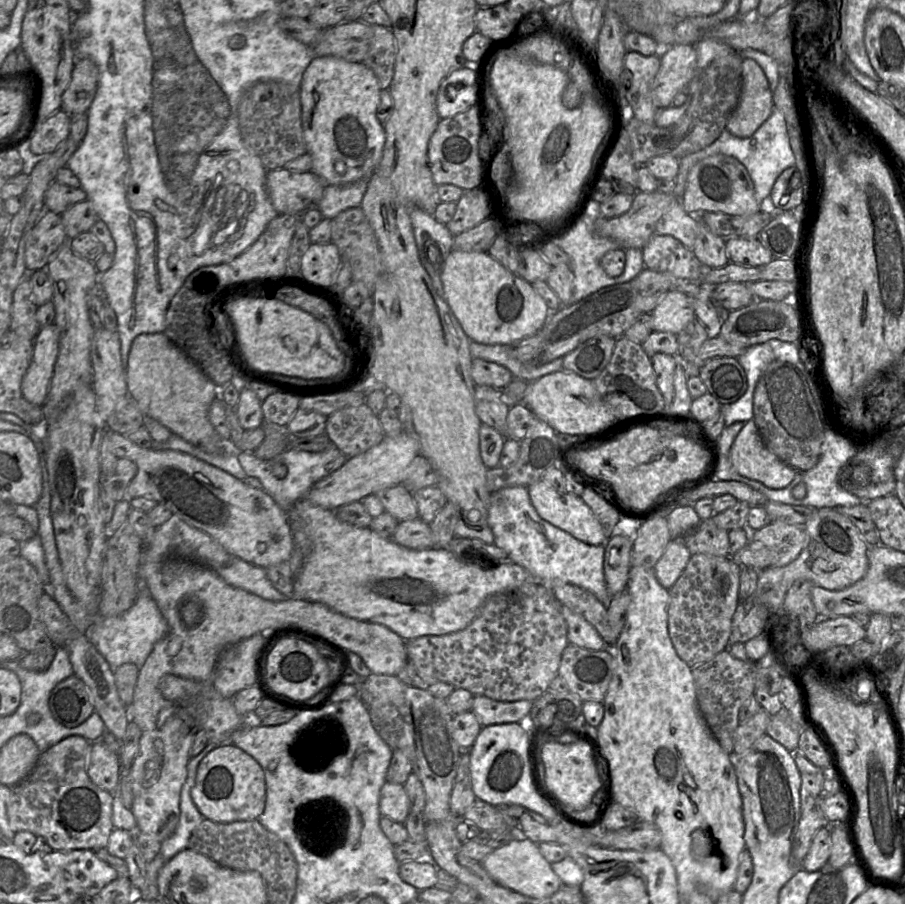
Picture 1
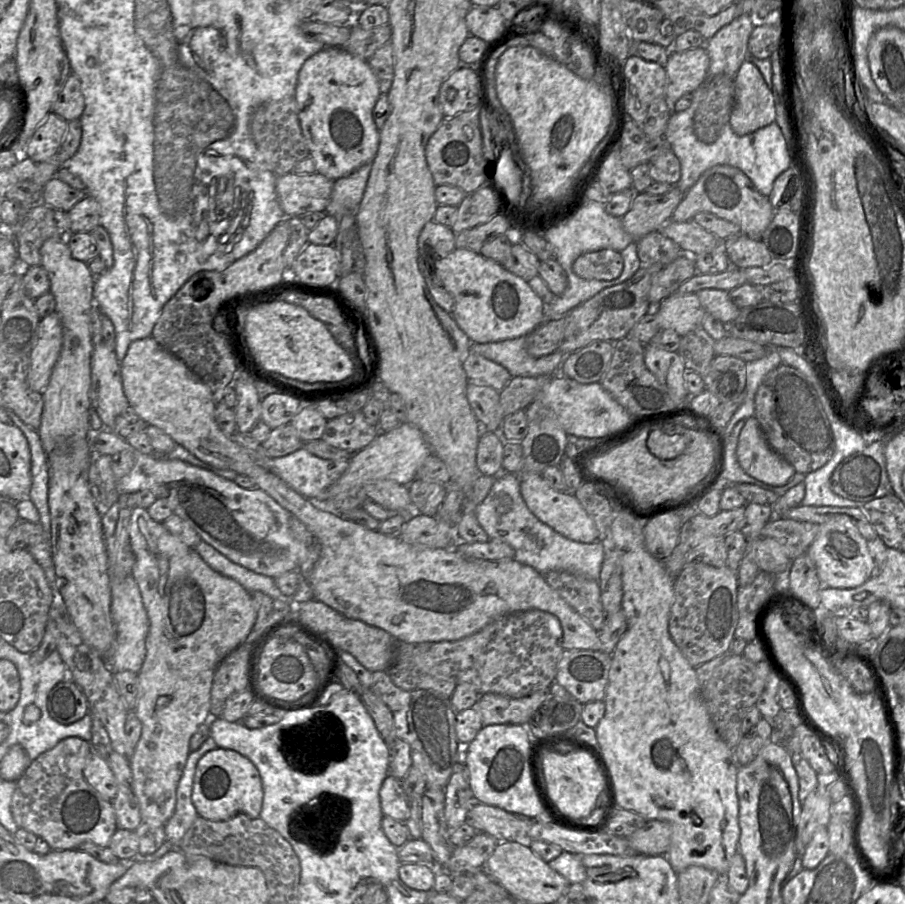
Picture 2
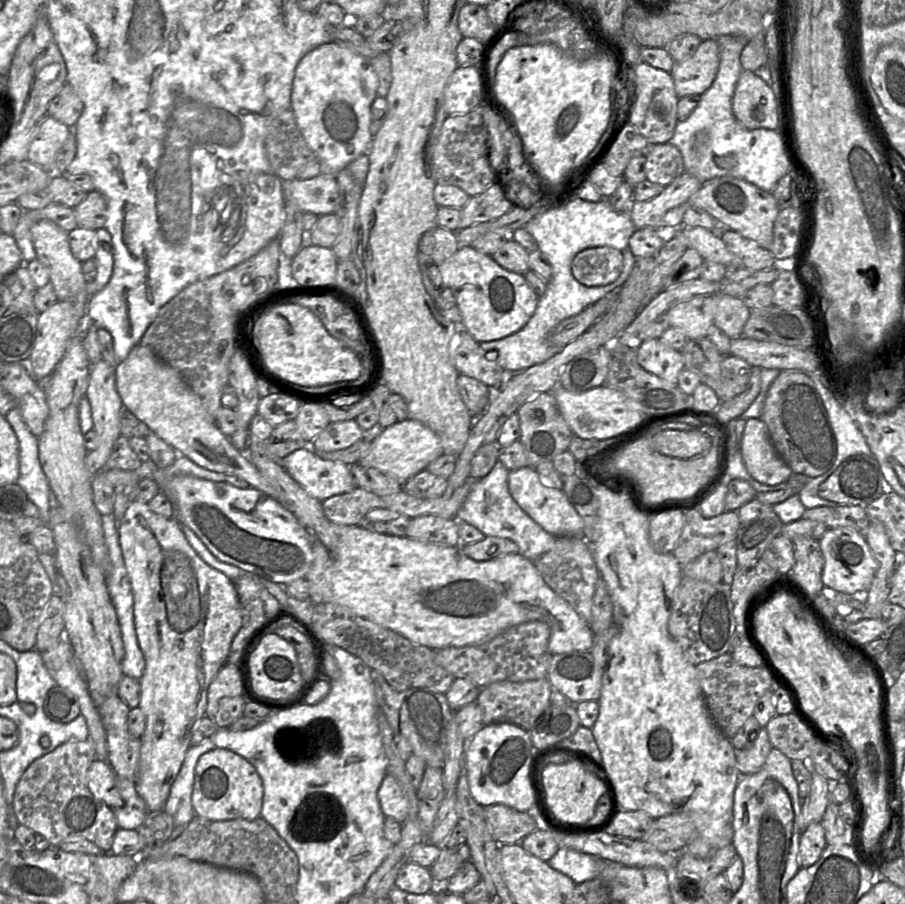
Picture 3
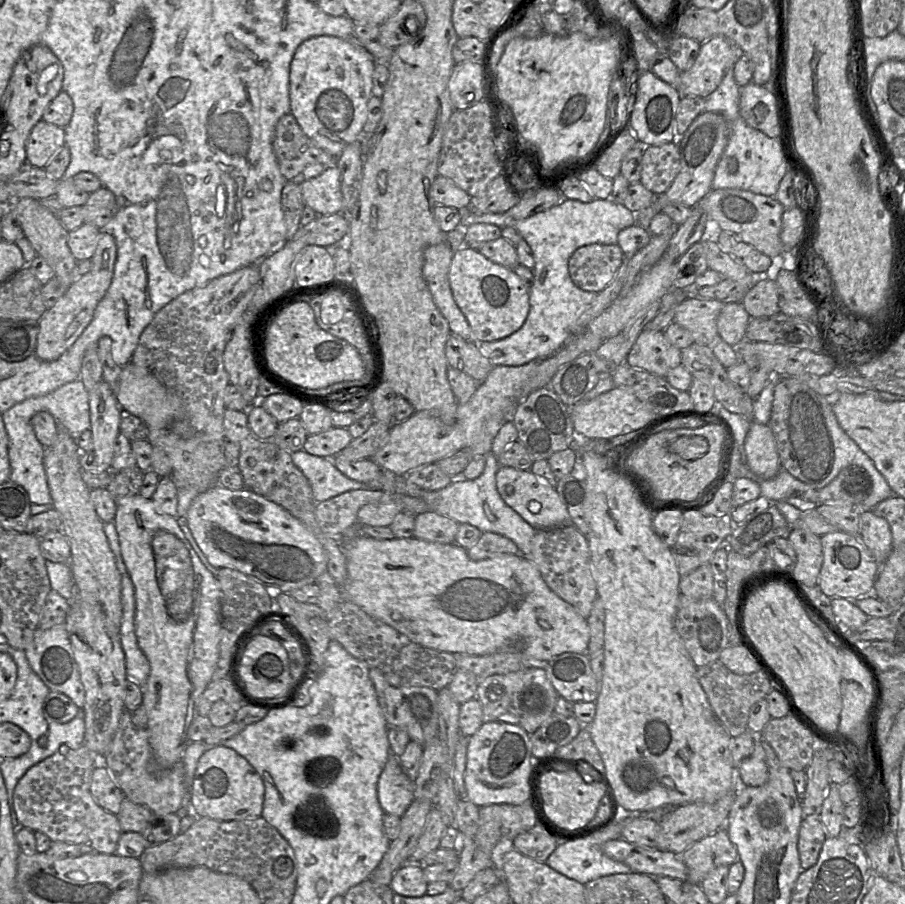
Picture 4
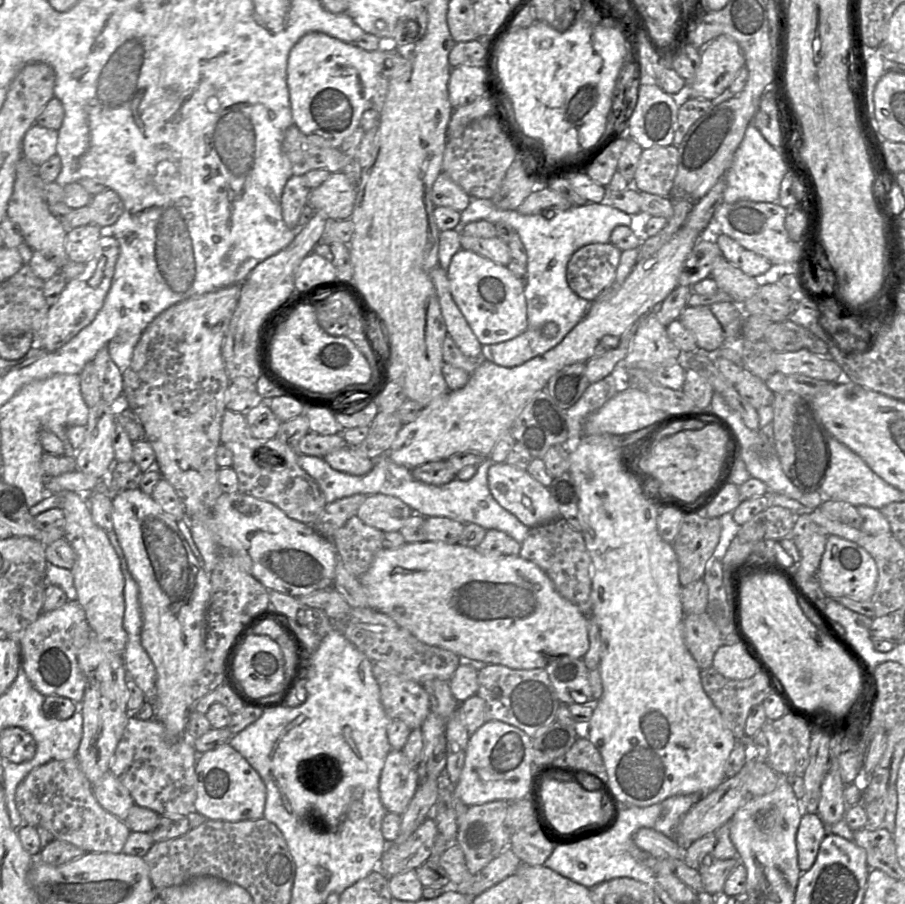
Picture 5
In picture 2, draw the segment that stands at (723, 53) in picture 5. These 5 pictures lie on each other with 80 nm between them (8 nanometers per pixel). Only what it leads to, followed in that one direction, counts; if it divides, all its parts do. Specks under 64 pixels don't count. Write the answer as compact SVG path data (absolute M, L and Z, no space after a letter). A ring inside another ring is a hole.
M705 46L683 52L670 50L664 68L667 74L666 100L672 114L682 96L693 93L706 81L709 64Z

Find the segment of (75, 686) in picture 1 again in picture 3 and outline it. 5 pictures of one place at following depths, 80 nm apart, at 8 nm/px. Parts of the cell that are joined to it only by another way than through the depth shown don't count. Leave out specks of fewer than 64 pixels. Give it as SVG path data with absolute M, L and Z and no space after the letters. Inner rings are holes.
M58 685L48 691L43 708L49 719L59 723L69 723L81 714L76 696Z

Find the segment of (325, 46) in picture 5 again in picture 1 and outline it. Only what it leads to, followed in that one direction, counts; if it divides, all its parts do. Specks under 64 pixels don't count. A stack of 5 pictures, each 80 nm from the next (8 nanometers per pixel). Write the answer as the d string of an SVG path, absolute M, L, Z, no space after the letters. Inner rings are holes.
M316 56L303 74L299 91L303 136L307 153L312 158L311 171L325 185L345 185L369 179L380 164L386 140L384 126L376 115L381 89L374 72L363 62Z

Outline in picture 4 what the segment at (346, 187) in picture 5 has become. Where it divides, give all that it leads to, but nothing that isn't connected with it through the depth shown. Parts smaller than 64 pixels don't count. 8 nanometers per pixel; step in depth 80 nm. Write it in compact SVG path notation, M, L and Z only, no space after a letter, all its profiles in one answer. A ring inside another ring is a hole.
M326 167L319 176L299 182L305 206L318 216L342 213L341 174L337 167Z

